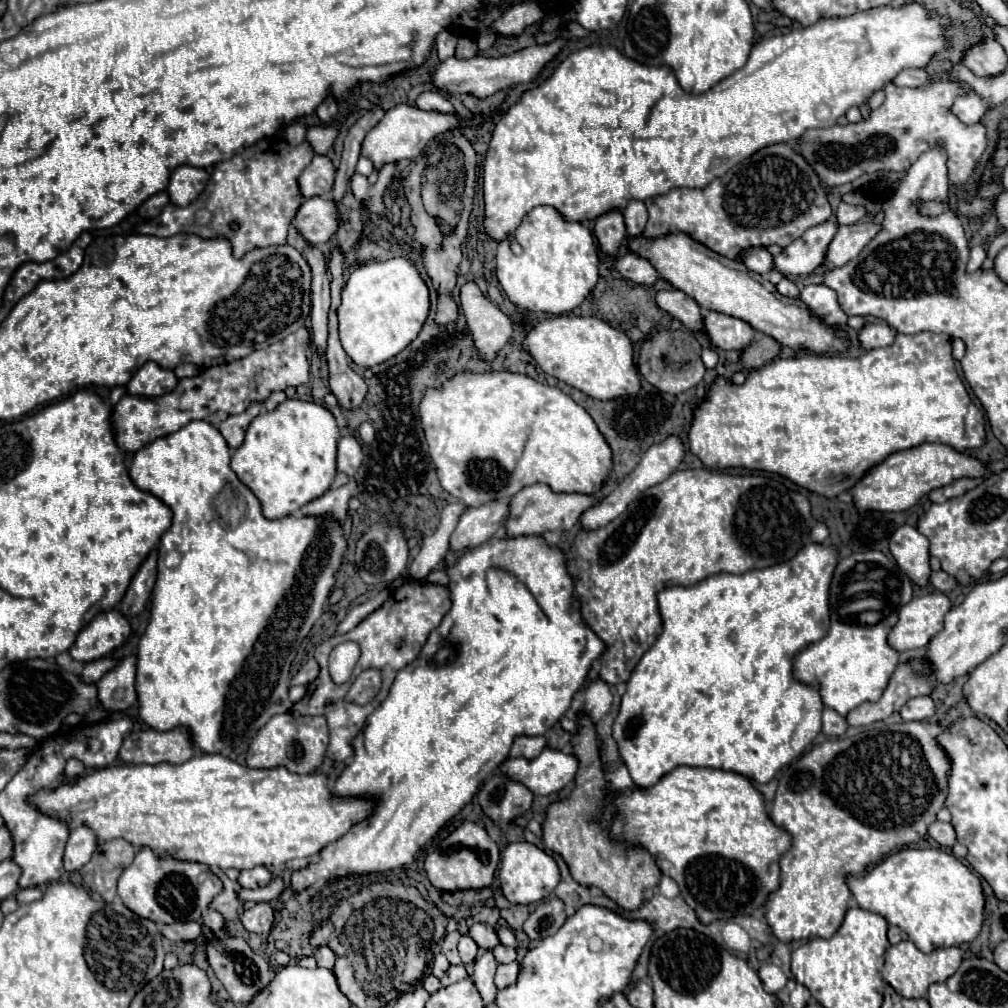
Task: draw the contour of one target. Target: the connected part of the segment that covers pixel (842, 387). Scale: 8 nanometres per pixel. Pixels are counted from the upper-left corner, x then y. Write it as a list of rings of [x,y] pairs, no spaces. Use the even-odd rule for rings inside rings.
[[[898,332],[894,342],[890,346],[884,348],[876,348],[876,350],[868,350],[864,356],[860,358],[846,358],[846,356],[798,356],[798,358],[782,358],[782,360],[774,360],[768,362],[766,366],[760,366],[758,370],[750,370],[746,376],[744,384],[734,384],[730,378],[718,376],[714,378],[712,386],[706,392],[706,402],[702,402],[702,406],[698,406],[698,410],[694,410],[692,414],[692,422],[690,428],[686,432],[686,440],[688,440],[688,450],[700,458],[700,462],[708,468],[714,470],[722,470],[722,468],[746,468],[746,470],[762,470],[762,472],[772,472],[772,474],[780,474],[784,478],[788,478],[790,482],[820,494],[824,498],[836,498],[842,492],[852,492],[852,488],[878,464],[882,464],[890,454],[900,452],[900,450],[908,450],[914,446],[920,446],[924,442],[940,442],[940,444],[948,444],[960,452],[964,450],[972,450],[984,444],[984,418],[982,412],[976,408],[976,404],[972,402],[972,398],[968,396],[956,366],[954,366],[954,358],[952,358],[952,338],[948,334],[934,334],[934,332],[918,332],[918,334],[902,334]]]

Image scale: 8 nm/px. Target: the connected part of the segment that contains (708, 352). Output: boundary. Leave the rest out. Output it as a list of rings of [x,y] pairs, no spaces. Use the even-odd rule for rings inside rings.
[[[704,347],[701,358],[706,369],[713,369],[718,363],[718,353],[713,347]]]

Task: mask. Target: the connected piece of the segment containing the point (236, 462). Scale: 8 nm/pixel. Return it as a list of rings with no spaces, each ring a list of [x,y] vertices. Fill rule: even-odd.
[[[288,398],[274,412],[258,414],[252,420],[230,468],[260,500],[266,518],[286,518],[330,488],[336,476],[338,436],[336,420],[324,406]]]

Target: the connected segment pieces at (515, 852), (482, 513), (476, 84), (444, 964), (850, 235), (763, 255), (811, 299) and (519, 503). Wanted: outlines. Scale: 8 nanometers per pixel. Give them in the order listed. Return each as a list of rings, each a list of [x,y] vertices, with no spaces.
[[[512,842],[506,846],[500,862],[500,882],[502,892],[512,904],[534,904],[546,900],[554,888],[560,884],[560,868],[556,860],[528,842]]]
[[[488,502],[478,508],[468,508],[450,536],[450,550],[464,550],[466,546],[480,546],[488,542],[508,516],[508,502]]]
[[[556,38],[548,44],[536,44],[536,46],[528,46],[522,48],[514,54],[508,56],[500,56],[500,58],[486,58],[486,56],[474,56],[468,60],[458,60],[458,58],[448,58],[446,62],[438,64],[438,70],[434,74],[434,84],[440,90],[448,90],[450,94],[460,94],[460,92],[468,92],[474,94],[476,98],[486,98],[492,96],[498,90],[504,88],[512,88],[516,84],[528,84],[534,78],[540,76],[542,68],[554,60],[554,56],[566,46],[564,38]]]
[[[436,954],[434,964],[432,964],[432,970],[430,970],[430,972],[432,972],[436,978],[442,978],[442,976],[446,974],[448,966],[450,966],[450,962],[446,960],[446,956],[444,956],[444,954]]]
[[[870,220],[852,224],[852,226],[838,226],[838,232],[826,250],[824,266],[838,268],[850,262],[876,236],[878,230],[880,230],[880,224],[874,224]]]
[[[750,248],[740,254],[740,260],[746,264],[748,270],[756,274],[768,274],[772,270],[772,256],[768,254],[766,248]]]
[[[808,284],[800,292],[800,300],[810,306],[812,314],[822,318],[824,324],[832,326],[846,326],[848,314],[842,314],[842,308],[838,306],[838,294],[822,284]]]
[[[534,484],[522,488],[518,494],[510,498],[510,518],[506,520],[506,536],[508,538],[518,538],[518,536],[540,536],[546,530],[554,532],[564,532],[570,530],[580,514],[588,510],[592,504],[596,504],[602,498],[602,492],[594,496],[586,494],[556,494],[552,492],[546,484]]]

